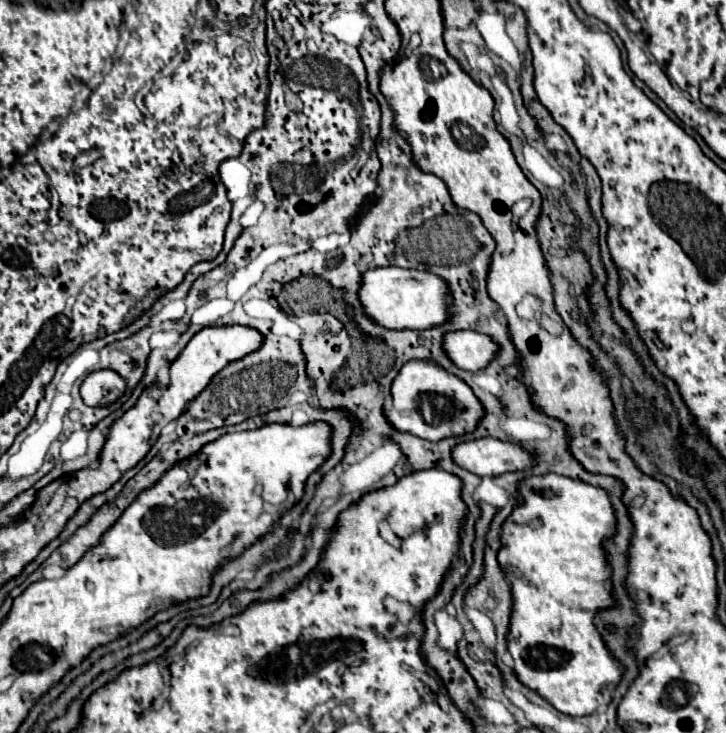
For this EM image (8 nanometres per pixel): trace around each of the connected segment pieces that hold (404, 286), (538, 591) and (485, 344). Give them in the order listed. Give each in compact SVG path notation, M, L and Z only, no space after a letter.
M376 268L362 276L360 300L366 314L388 330L428 330L452 320L450 306L454 304L448 282L426 270L410 268Z
M556 474L530 476L520 484L520 494L524 498L524 504L514 508L512 516L506 520L506 524L502 528L502 548L498 552L498 562L500 562L502 570L506 572L508 582L512 584L512 598L514 598L512 618L510 618L510 632L508 632L508 652L514 658L514 672L520 678L522 684L536 690L558 712L568 714L568 716L590 716L598 708L604 708L604 706L610 704L612 694L614 694L616 686L620 684L620 680L624 676L624 666L620 664L618 658L612 656L612 652L604 644L604 638L602 638L602 634L598 632L598 628L594 626L594 620L592 620L598 612L610 610L610 608L616 606L616 598L612 594L612 568L610 568L610 562L608 562L606 550L604 550L604 540L612 540L616 536L616 512L612 508L610 496L608 496L608 492L604 488L592 486L592 484L584 482L584 480L572 480L568 476L556 476Z
M458 330L444 336L444 350L458 368L478 372L496 358L500 346L488 334Z

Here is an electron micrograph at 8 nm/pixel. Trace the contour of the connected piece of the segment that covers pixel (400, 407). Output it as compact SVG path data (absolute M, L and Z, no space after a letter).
M410 360L392 382L392 408L386 408L384 414L396 430L438 442L474 432L486 410L462 378L432 360Z

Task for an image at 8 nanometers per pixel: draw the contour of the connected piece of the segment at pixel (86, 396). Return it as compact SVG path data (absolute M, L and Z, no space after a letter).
M96 370L86 376L86 380L80 386L80 394L86 406L98 408L98 406L110 406L116 402L124 392L128 384L126 380L112 372L112 370Z

